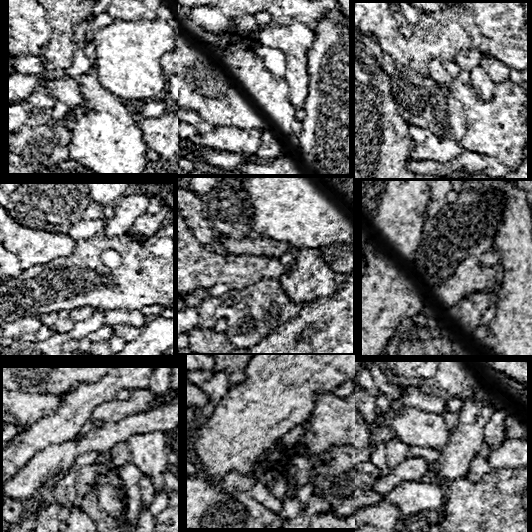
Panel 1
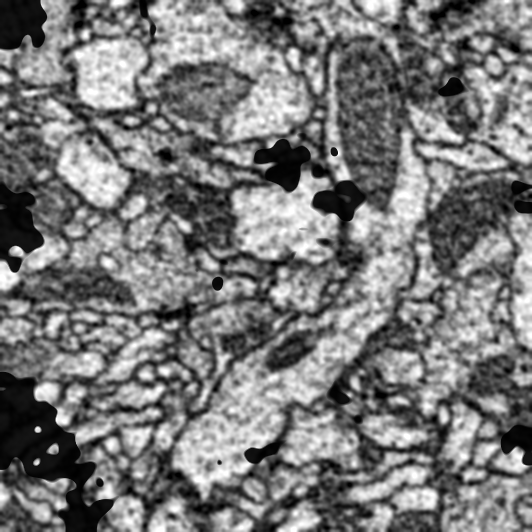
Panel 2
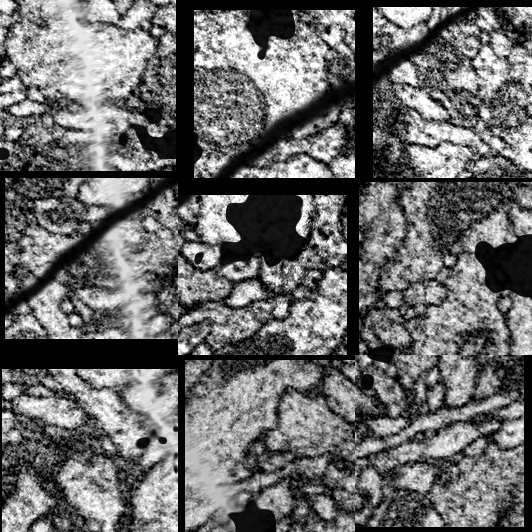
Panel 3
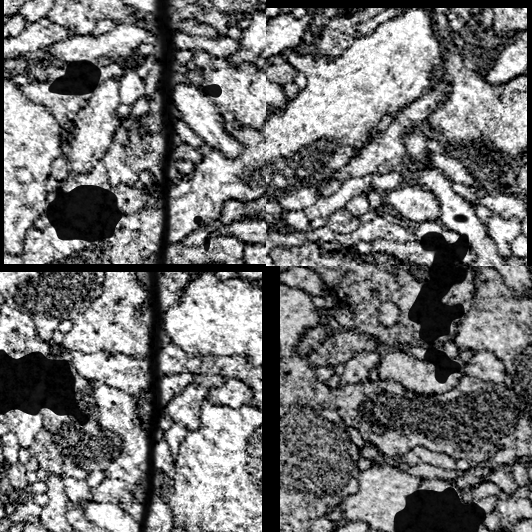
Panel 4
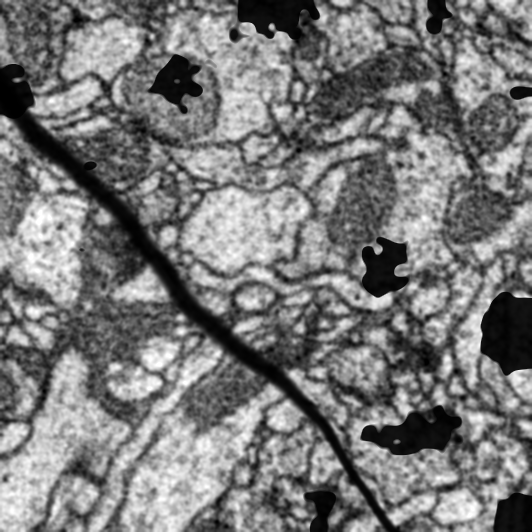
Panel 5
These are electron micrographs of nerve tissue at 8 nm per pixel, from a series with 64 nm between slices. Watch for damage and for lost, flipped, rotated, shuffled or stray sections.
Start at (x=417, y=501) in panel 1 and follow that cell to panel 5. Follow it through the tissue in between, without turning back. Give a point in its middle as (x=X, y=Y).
(x=456, y=506)

